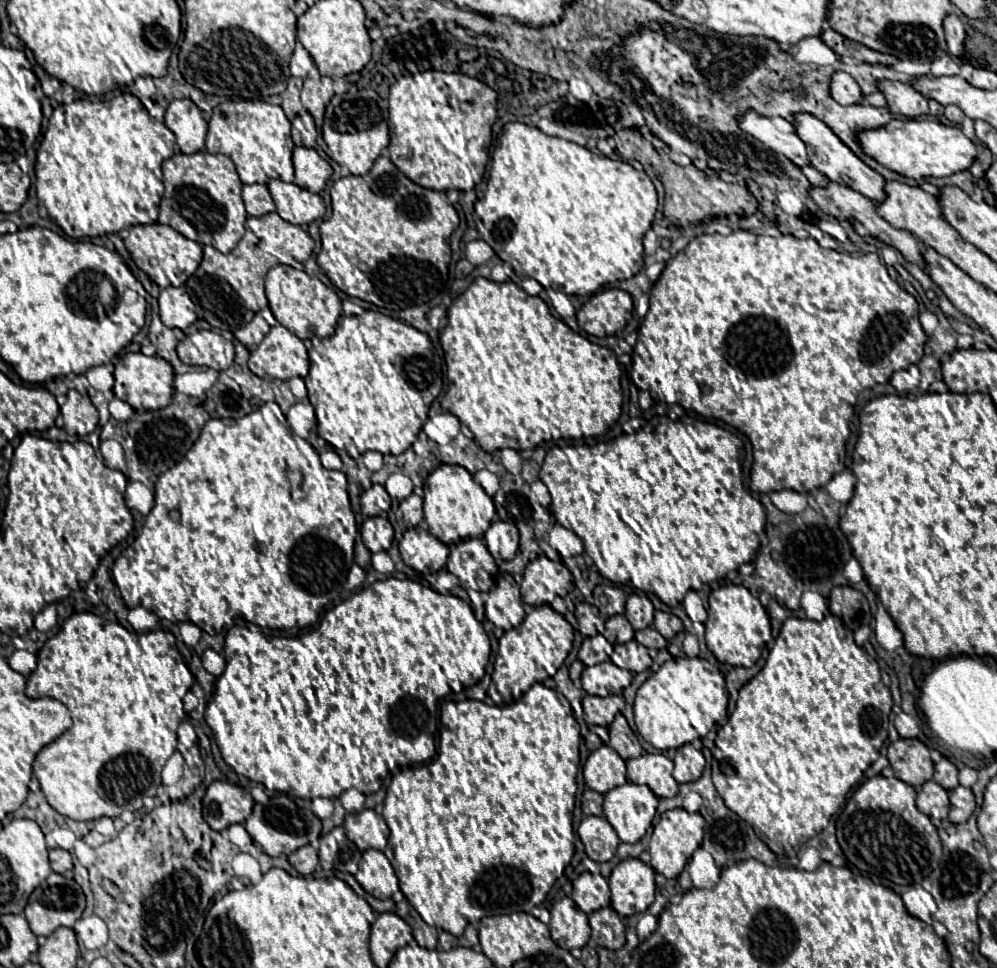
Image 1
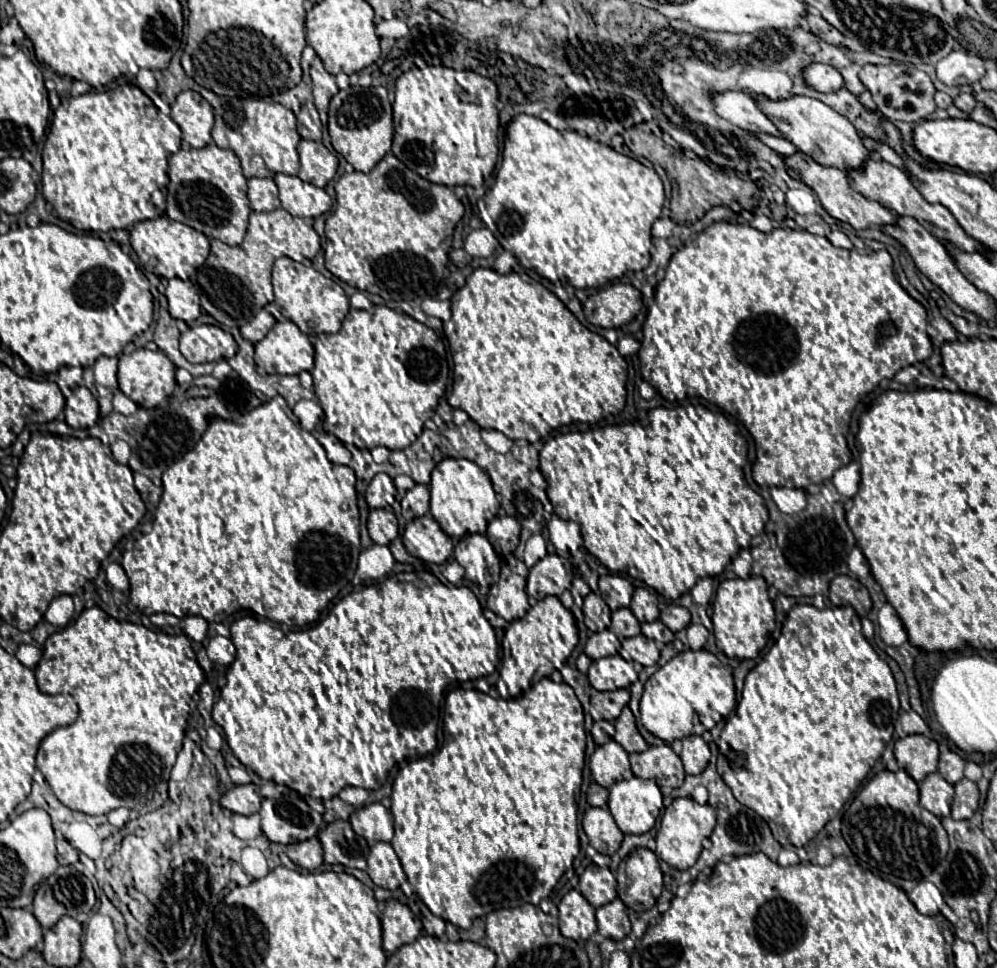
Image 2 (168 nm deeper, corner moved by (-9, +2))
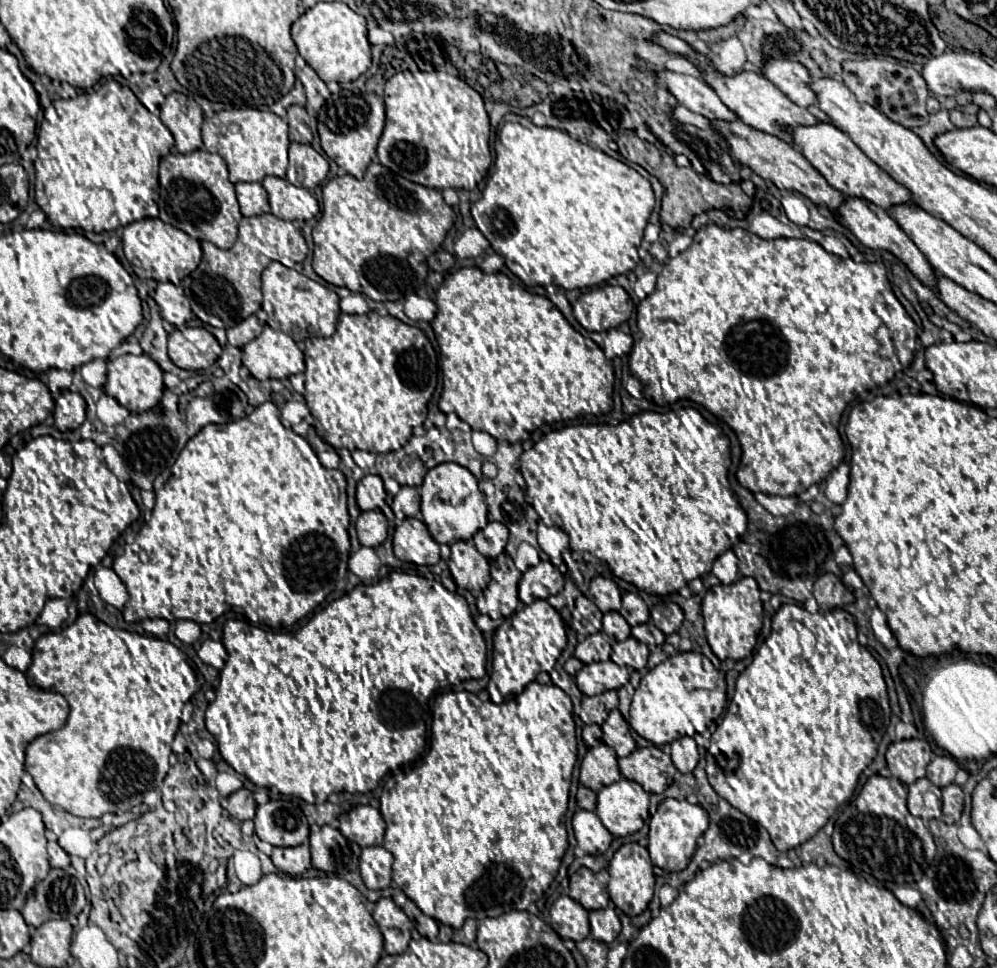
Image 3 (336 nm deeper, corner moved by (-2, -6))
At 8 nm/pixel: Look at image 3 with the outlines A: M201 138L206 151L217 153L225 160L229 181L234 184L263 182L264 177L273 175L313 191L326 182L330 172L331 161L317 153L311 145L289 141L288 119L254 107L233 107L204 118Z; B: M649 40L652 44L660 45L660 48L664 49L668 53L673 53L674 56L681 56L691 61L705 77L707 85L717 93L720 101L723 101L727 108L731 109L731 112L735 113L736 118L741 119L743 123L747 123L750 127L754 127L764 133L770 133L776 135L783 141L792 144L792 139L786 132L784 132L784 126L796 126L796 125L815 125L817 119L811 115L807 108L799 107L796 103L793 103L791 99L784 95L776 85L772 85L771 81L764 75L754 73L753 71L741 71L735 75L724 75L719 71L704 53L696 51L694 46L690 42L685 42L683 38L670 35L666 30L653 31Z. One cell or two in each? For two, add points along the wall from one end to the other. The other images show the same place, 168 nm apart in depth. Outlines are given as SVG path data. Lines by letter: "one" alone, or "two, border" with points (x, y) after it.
A: two, border (290, 142), (287, 148), (286, 177)
B: one

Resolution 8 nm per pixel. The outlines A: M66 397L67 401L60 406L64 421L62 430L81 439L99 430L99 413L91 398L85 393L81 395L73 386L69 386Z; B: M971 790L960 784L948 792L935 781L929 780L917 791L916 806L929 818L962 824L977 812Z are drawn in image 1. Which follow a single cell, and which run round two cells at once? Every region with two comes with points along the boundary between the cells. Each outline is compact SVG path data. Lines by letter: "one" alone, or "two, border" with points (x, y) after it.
A: one
B: two, border (948, 792), (949, 806), (948, 819)

